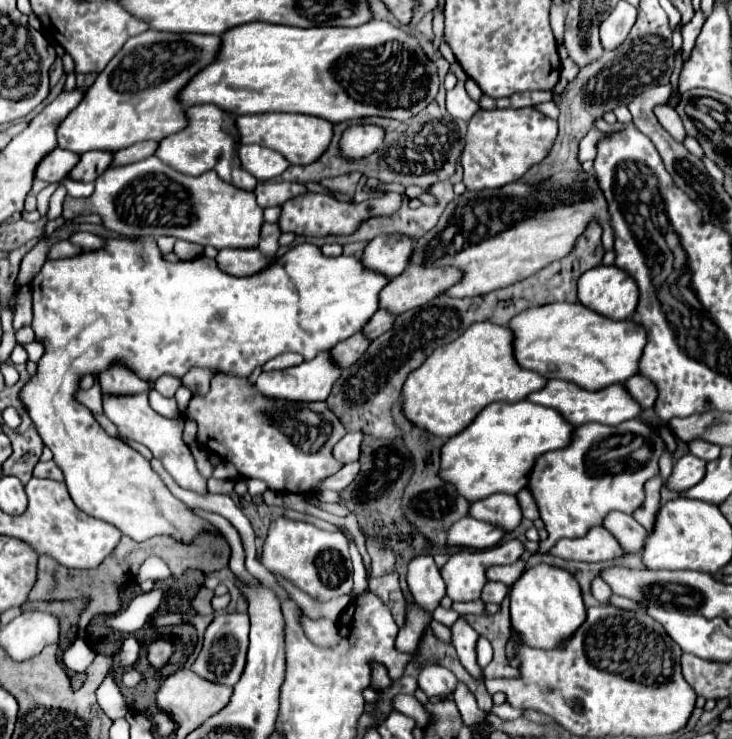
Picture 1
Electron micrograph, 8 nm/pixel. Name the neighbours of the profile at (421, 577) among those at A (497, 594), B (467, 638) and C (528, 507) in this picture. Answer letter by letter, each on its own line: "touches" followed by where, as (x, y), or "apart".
A: apart
B: apart
C: apart

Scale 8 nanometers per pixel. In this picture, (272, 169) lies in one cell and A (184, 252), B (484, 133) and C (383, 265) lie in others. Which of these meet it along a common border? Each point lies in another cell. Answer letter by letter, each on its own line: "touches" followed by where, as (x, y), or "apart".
A: apart
B: apart
C: apart

